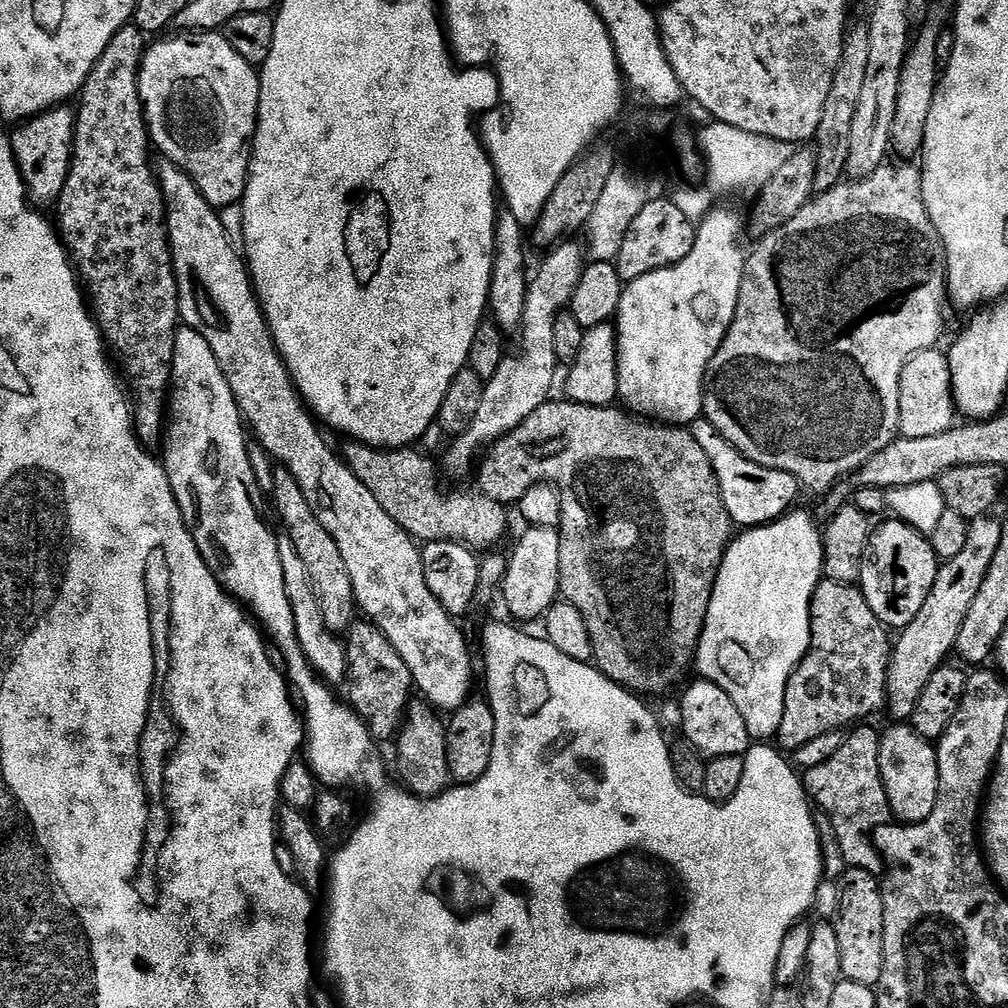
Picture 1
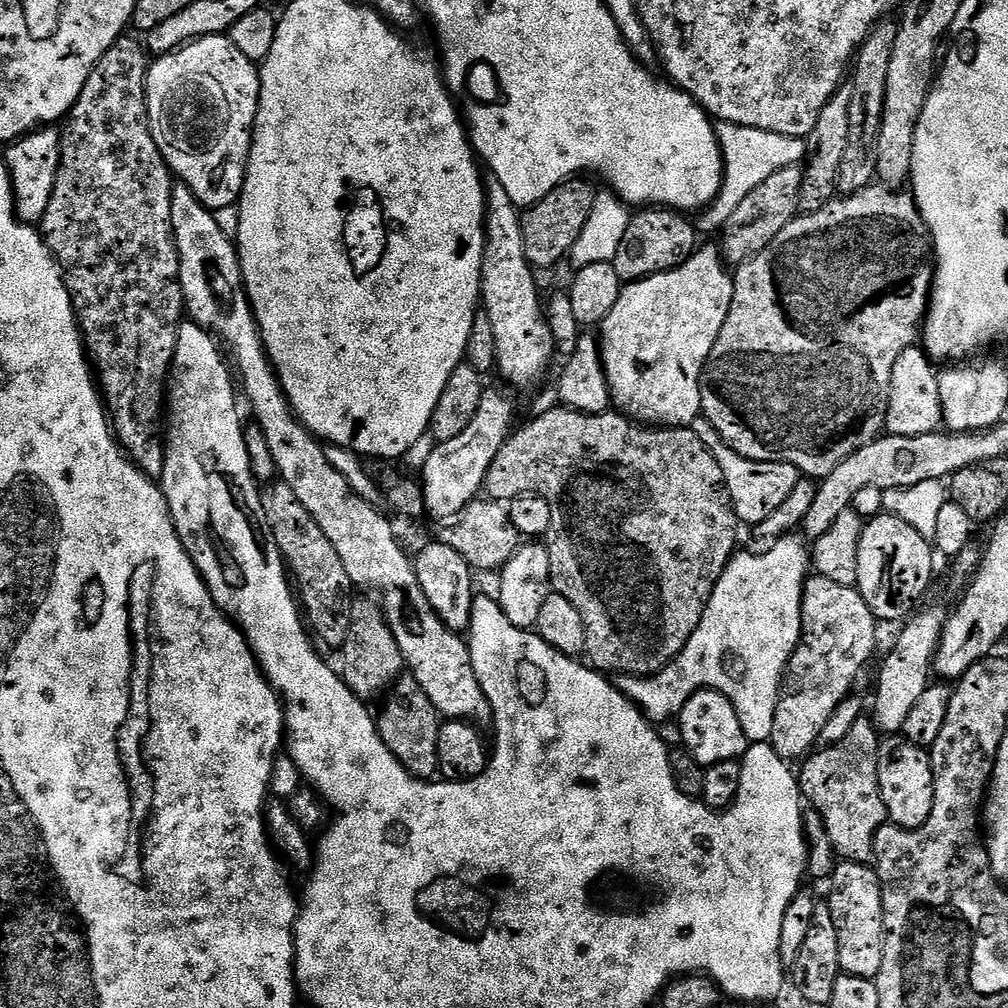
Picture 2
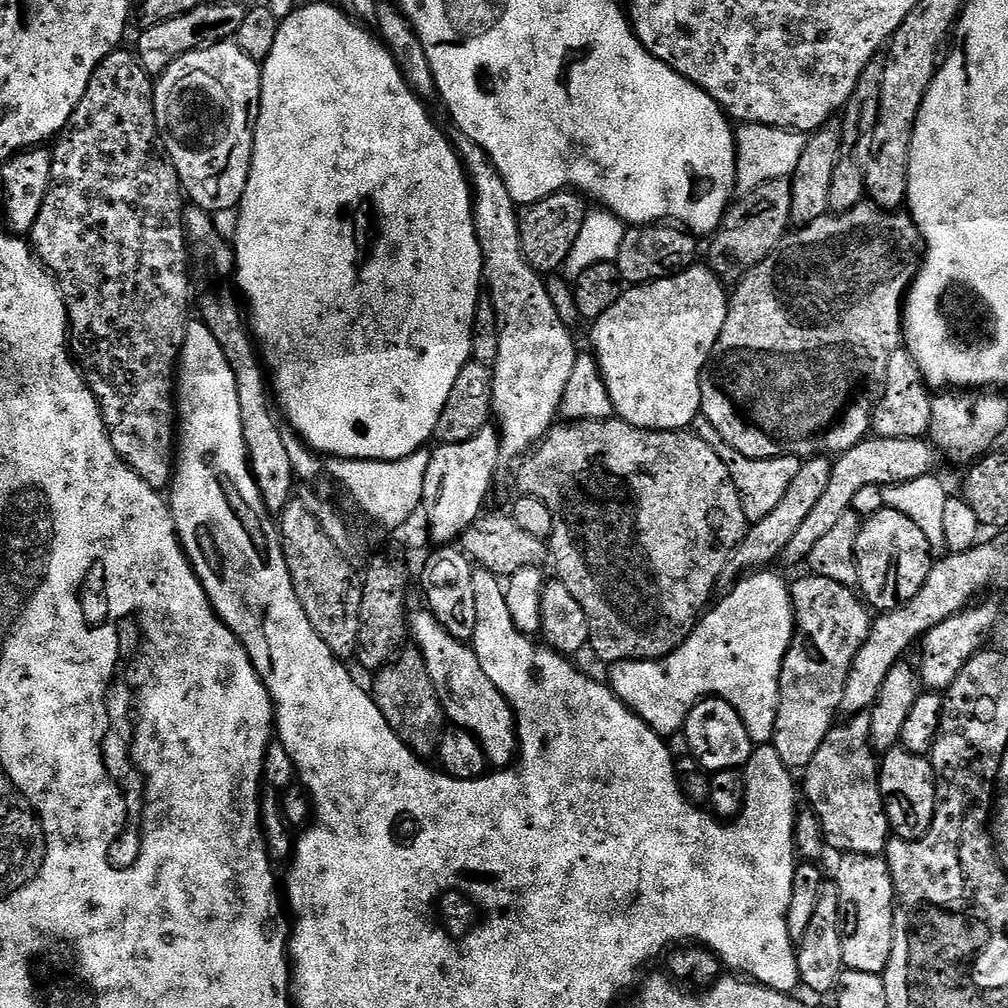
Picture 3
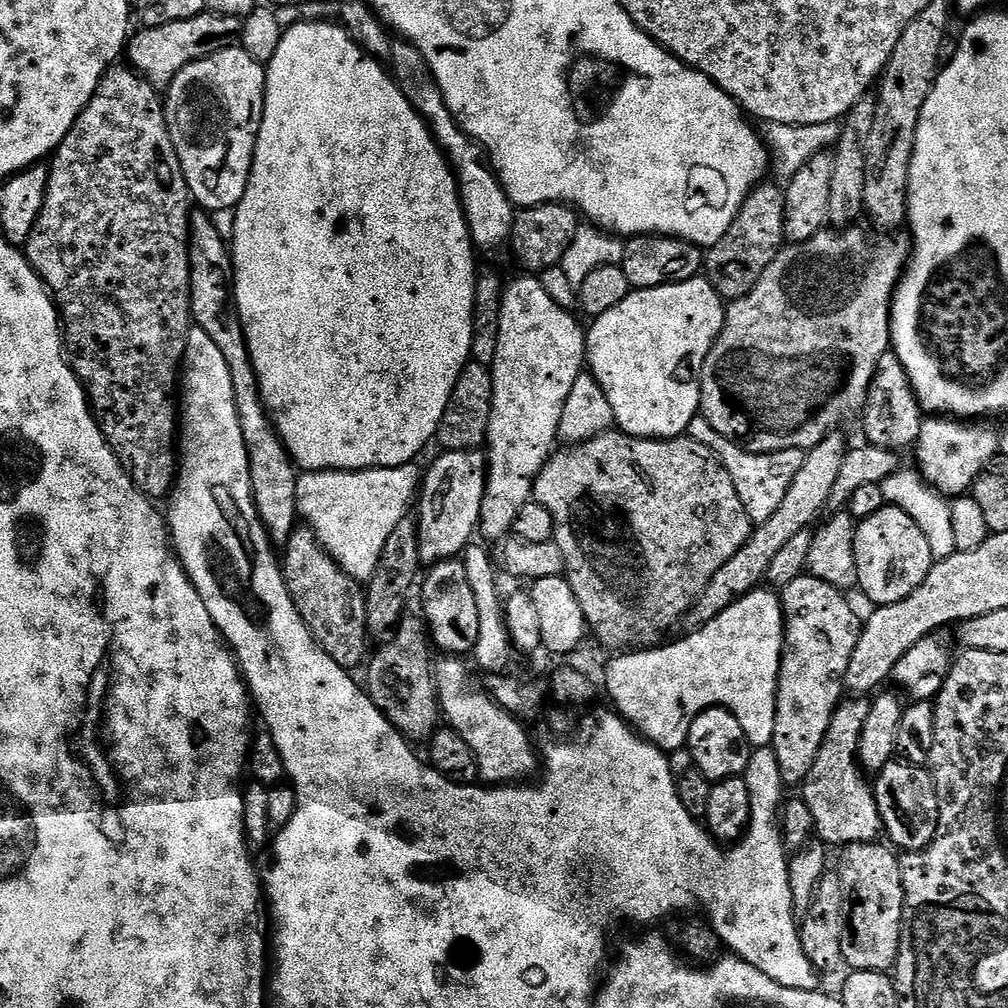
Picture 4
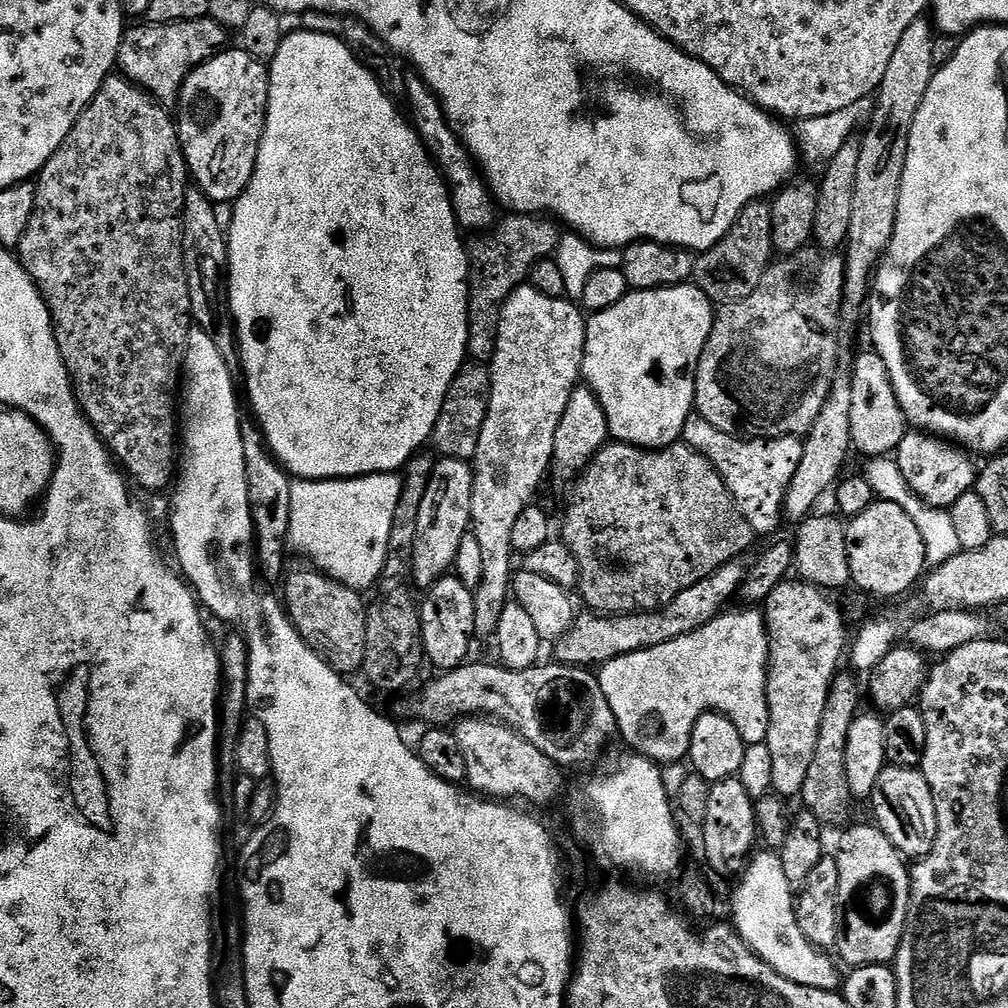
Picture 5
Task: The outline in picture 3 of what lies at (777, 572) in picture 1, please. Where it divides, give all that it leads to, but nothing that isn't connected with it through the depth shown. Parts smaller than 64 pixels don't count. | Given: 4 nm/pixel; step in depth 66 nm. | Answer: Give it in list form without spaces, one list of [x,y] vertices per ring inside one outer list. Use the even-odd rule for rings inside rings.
[[[776,570],[753,572],[737,580],[731,590],[725,591],[723,595],[721,595],[724,597],[722,597],[717,604],[715,601],[715,603],[701,615],[696,627],[693,628],[691,634],[686,638],[686,642],[682,642],[682,646],[678,650],[674,650],[668,656],[663,656],[661,660],[627,660],[626,662],[618,662],[617,664],[611,665],[611,667],[607,669],[608,677],[606,677],[606,680],[614,695],[617,696],[635,716],[642,718],[642,722],[646,722],[646,726],[650,726],[658,735],[665,738],[671,738],[675,732],[677,735],[677,733],[683,729],[690,710],[694,710],[694,706],[698,701],[707,700],[709,698],[725,700],[726,702],[730,702],[730,706],[734,706],[734,710],[738,710],[738,714],[750,734],[753,745],[767,745],[774,734],[776,715],[778,714],[778,706],[780,705],[780,671],[782,670],[782,662],[786,658],[786,650],[792,641],[792,630],[794,627],[792,618],[792,593],[790,591],[789,581],[787,579],[784,581],[778,573],[772,571]]]

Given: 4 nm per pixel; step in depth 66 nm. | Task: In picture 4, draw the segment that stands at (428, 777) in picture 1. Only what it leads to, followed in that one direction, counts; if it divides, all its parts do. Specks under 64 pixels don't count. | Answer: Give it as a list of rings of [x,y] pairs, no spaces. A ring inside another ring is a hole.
[[[423,615],[401,616],[399,624],[381,644],[384,645],[376,653],[373,651],[366,660],[368,696],[405,740],[427,741],[432,733],[441,727],[442,713],[440,697],[436,695],[434,655],[432,656],[434,648],[430,643],[428,625],[424,623]]]

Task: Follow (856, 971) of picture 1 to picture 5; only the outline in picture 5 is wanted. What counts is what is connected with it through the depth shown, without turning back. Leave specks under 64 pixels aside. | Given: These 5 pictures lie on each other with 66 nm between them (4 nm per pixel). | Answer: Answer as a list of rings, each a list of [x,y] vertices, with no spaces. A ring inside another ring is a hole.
[[[875,823],[854,824],[845,827],[841,831],[845,832],[840,836],[840,849],[835,849],[834,852],[836,861],[838,862],[838,902],[840,903],[840,942],[838,953],[840,952],[841,958],[848,963],[848,966],[863,966],[866,964],[883,964],[888,966],[895,961],[896,951],[900,949],[900,943],[904,937],[904,927],[908,924],[908,907],[910,906],[910,894],[912,893],[910,864],[905,856],[894,846],[894,842],[890,842],[890,838],[886,838],[884,831],[876,827]]]

